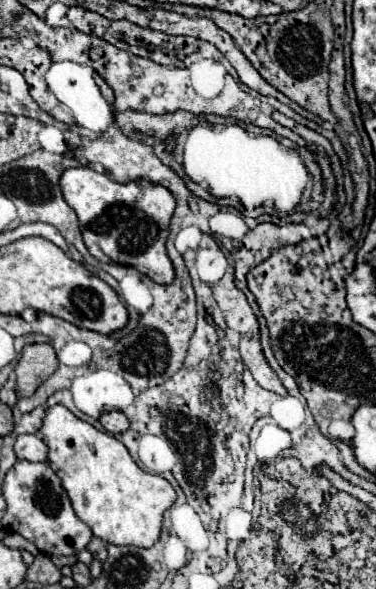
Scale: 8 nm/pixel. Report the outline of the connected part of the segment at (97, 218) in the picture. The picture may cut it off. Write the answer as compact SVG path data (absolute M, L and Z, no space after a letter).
M75 167L75 169L67 169L61 175L61 191L65 193L65 201L69 203L69 207L75 209L75 213L79 217L83 241L95 259L99 259L103 263L131 265L137 271L141 271L143 275L147 275L153 281L163 283L163 285L169 285L173 281L173 277L175 277L173 263L165 251L165 241L169 235L169 221L175 211L175 197L171 195L169 189L165 189L163 185L151 183L151 181L145 185L139 181L125 185L125 183L111 181L107 173L97 173L91 167Z

